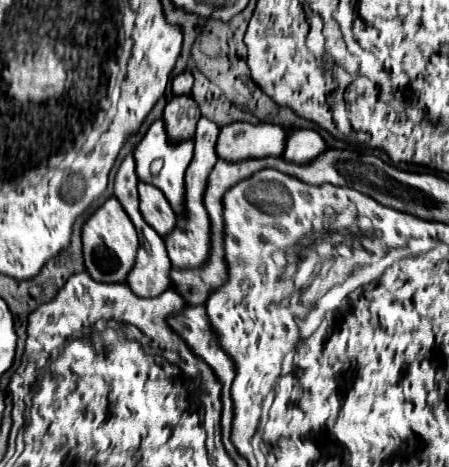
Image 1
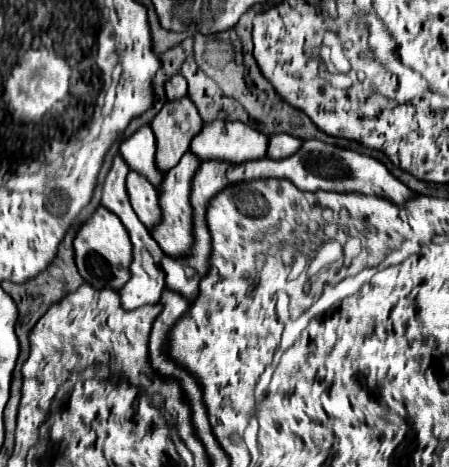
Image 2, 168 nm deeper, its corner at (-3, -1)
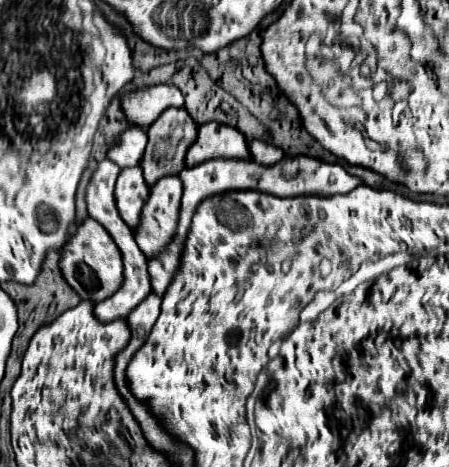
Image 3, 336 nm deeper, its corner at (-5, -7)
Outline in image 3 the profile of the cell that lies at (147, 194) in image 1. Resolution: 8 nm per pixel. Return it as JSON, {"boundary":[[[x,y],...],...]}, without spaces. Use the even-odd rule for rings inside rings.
{"boundary":[[[130,167],[120,171],[114,199],[116,199],[116,209],[128,227],[134,229],[138,225],[138,211],[142,211],[142,203],[146,203],[148,193],[150,187],[144,183],[140,167]]]}

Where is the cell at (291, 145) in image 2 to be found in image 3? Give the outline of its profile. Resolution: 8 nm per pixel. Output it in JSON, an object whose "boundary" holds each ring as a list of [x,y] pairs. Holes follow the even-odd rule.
{"boundary":[[[254,139],[248,143],[248,151],[252,155],[252,159],[256,163],[280,163],[284,159],[284,153],[282,149],[266,143],[266,141],[260,141],[260,139]]]}

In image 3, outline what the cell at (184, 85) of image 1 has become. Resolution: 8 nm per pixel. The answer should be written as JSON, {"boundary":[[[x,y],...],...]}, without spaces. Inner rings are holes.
{"boundary":[[[152,85],[124,93],[120,97],[120,105],[130,125],[148,129],[168,107],[182,107],[184,97],[174,85]]]}

